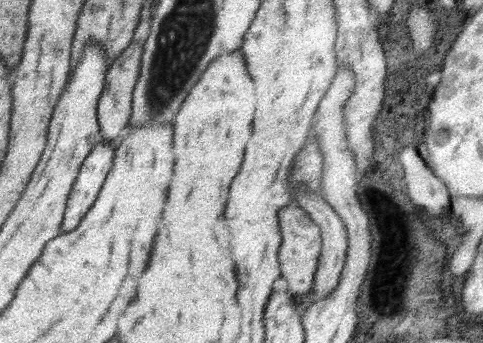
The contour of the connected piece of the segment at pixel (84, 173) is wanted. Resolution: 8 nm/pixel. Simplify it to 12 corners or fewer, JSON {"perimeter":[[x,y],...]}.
{"perimeter":[[102,140],[85,158],[65,208],[76,229],[100,196],[116,144]]}

